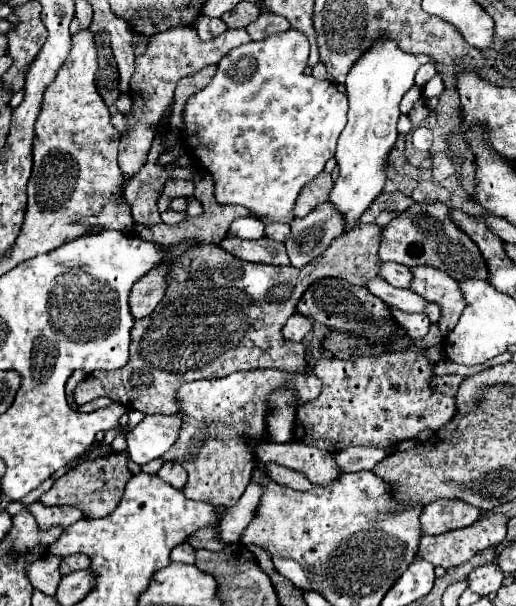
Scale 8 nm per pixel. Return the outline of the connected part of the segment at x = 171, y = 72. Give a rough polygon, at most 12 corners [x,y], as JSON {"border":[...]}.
{"border":[[192,27],[150,37],[136,59],[118,165],[146,163],[176,83],[250,43],[230,29],[208,43]]}

